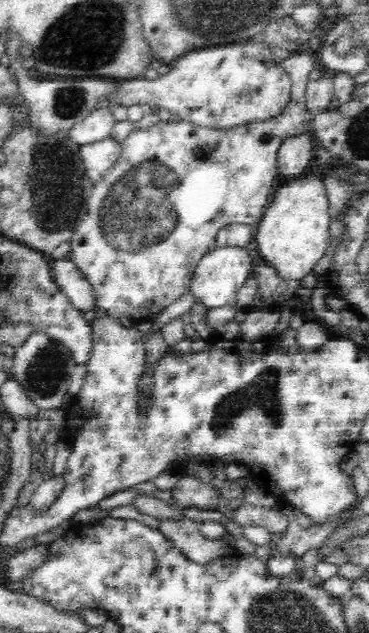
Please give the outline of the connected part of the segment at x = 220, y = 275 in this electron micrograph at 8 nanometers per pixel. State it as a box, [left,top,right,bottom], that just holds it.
[190,247,251,307]

